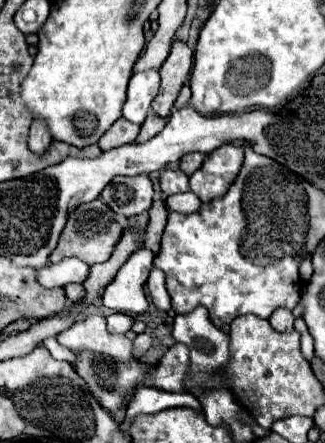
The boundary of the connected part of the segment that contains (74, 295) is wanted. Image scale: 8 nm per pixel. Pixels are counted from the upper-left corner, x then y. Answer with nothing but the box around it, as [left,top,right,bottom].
[63,284,85,302]

